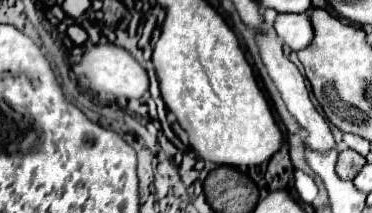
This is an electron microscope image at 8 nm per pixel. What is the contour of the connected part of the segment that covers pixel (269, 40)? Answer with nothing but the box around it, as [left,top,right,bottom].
[257,28,337,152]

